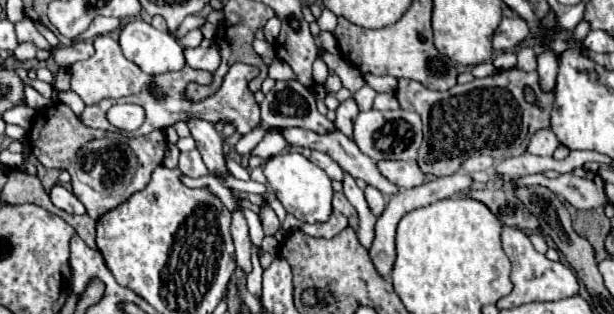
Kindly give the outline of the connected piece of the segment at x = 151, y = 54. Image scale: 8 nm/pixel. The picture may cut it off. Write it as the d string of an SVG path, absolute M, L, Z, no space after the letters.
M131 21L121 29L123 55L149 75L179 71L185 67L183 47L167 33L145 21Z

